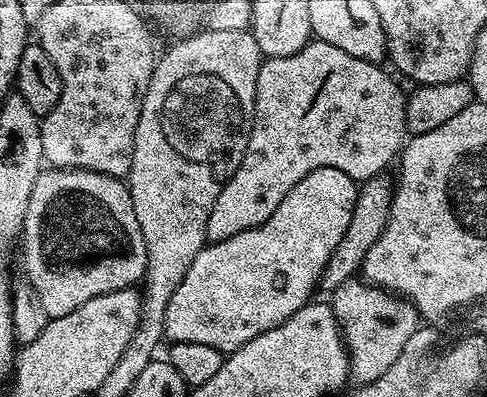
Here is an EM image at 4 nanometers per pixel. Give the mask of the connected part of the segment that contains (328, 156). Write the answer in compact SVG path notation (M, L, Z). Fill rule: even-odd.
M319 40L308 42L294 56L264 58L258 72L250 140L234 176L218 192L218 200L210 208L210 220L206 220L208 242L230 240L230 236L238 236L238 232L253 230L270 220L274 208L286 200L286 192L318 168L338 168L338 172L346 172L358 184L383 175L387 166L397 161L406 142L407 128L405 91L400 91L397 79L384 68L375 62L358 60L358 56L350 56L342 48Z

